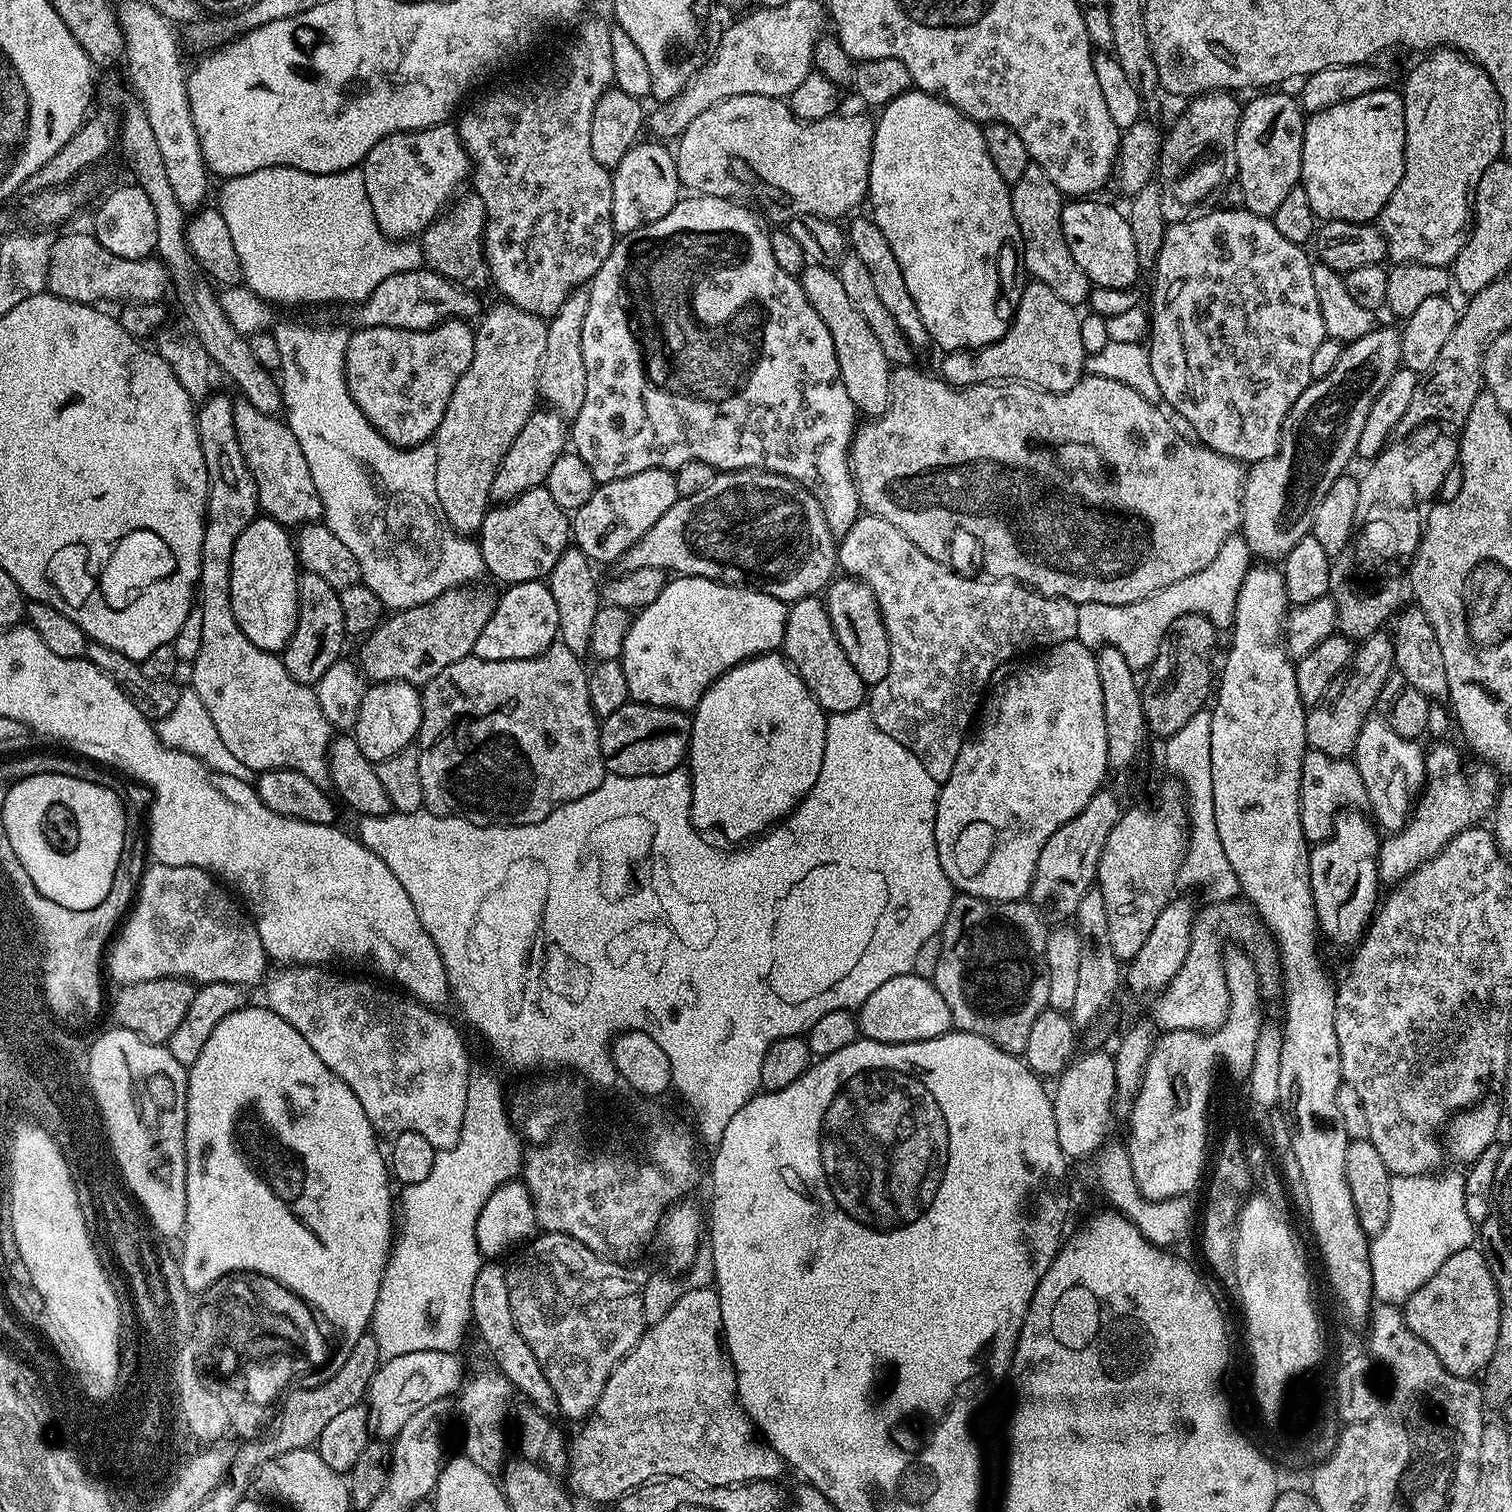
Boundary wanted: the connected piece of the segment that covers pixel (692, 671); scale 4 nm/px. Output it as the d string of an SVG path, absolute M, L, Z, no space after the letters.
M677 575L669 579L662 594L632 616L632 625L624 639L619 661L626 670L629 697L642 704L663 708L695 709L705 690L723 672L729 672L753 656L775 653L783 645L788 609L785 601L747 586L718 584L701 576Z

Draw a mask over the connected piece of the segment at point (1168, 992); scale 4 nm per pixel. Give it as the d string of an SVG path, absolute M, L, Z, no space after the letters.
M1208 934L1194 936L1188 948L1186 961L1178 974L1159 993L1151 1019L1160 1030L1173 1032L1202 1032L1220 1028L1228 1013L1228 983L1224 977L1224 954L1218 939Z

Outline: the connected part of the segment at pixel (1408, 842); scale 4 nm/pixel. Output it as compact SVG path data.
M1436 742L1432 749L1427 749L1424 758L1424 786L1406 823L1396 830L1401 832L1394 833L1380 845L1378 867L1381 881L1385 885L1395 886L1405 880L1415 868L1426 863L1431 856L1437 856L1440 849L1445 848L1464 828L1479 825L1483 821L1480 819L1496 807L1502 787L1501 781L1496 781L1497 773L1488 768L1472 772L1469 776L1456 772L1455 746L1440 743L1444 742Z

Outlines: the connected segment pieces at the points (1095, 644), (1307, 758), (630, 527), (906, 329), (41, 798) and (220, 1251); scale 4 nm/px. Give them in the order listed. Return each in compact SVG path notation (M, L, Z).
M1221 548L1213 562L1196 574L1188 575L1179 582L1171 583L1156 590L1154 594L1148 595L1138 602L1130 604L1110 604L1110 603L1084 603L1078 606L1078 630L1076 639L1090 649L1097 649L1105 646L1116 647L1121 650L1123 657L1127 660L1127 665L1132 671L1140 672L1140 664L1144 666L1144 632L1165 632L1167 634L1174 618L1184 617L1185 614L1194 612L1200 616L1212 613L1212 588L1224 588L1224 549Z
M1305 751L1300 779L1300 821L1305 840L1327 840L1334 831L1334 814L1349 806L1360 806L1360 803L1363 805L1365 800L1364 783L1351 759L1333 758L1321 752Z
M647 468L630 478L618 478L601 484L590 494L590 502L570 516L570 536L589 561L597 565L619 561L674 506L678 499L675 475L667 468Z
M853 215L847 221L849 224L846 224L846 240L851 251L866 266L867 273L870 274L871 281L874 282L875 293L878 294L879 301L893 315L894 321L908 342L912 346L917 346L917 344L931 345L932 339L926 330L926 322L922 322L922 314L918 314L918 306L914 306L914 298L910 298L906 278L902 278L902 266L898 266L898 258L894 258L894 250L890 250L890 242L886 242L886 234L882 234L882 230L878 230L871 215L860 215Z
M63 771L56 773L44 773L41 776L28 775L22 780L17 781L15 785L6 794L5 806L2 809L4 815L4 826L2 832L8 836L10 846L13 847L16 858L23 858L26 866L26 874L32 875L32 879L36 884L40 884L43 892L48 892L51 900L61 900L61 902L69 902L72 899L73 904L79 908L88 908L90 902L98 899L98 894L102 894L106 890L107 884L114 879L114 870L118 870L118 862L122 854L122 846L126 839L126 823L124 824L124 804L120 801L120 796L115 792L115 787L106 785L98 785L90 781L82 781L79 775L64 776Z
M245 1006L236 1012L231 1012L226 1018L222 1018L222 1022L218 1022L218 1026L214 1026L214 1034L210 1034L210 1038L206 1038L206 1046L202 1046L202 1054L198 1054L196 1061L188 1068L188 1093L186 1094L186 1218L184 1219L182 1233L184 1249L178 1254L178 1261L184 1266L184 1277L188 1279L188 1284L192 1284L192 1288L200 1288L204 1284L208 1284L208 1280L212 1280L212 1276L220 1276L220 1272L224 1272L224 1268L261 1268L263 1272L273 1272L280 1275L282 1278L294 1282L300 1290L312 1294L315 1301L318 1302L318 1306L321 1306L322 1310L326 1310L328 1313L329 1320L335 1320L334 1325L343 1328L343 1335L347 1341L351 1342L365 1335L369 1331L372 1322L374 1306L378 1302L378 1290L394 1243L394 1228L392 1232L394 1198L392 1200L388 1186L388 1184L390 1185L390 1168L386 1163L385 1153L383 1156L380 1153L379 1146L376 1145L376 1139L378 1139L378 1133L372 1127L370 1118L366 1118L366 1110L362 1110L362 1102L358 1102L358 1098L354 1098L354 1090L350 1090L350 1086L346 1086L346 1082L342 1082L342 1078L335 1076L330 1070L330 1066L326 1066L326 1062L322 1062L322 1058L318 1058L318 1054L314 1054L310 1042L306 1042L306 1038L302 1038L302 1034L298 1034L298 1030L294 1030L294 1026L290 1026L290 1022L286 1022L267 1006L261 1006L261 1008Z

